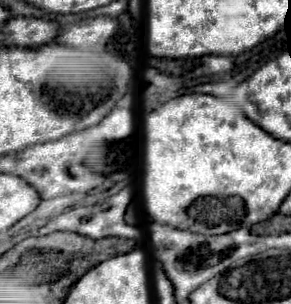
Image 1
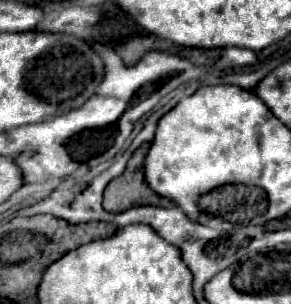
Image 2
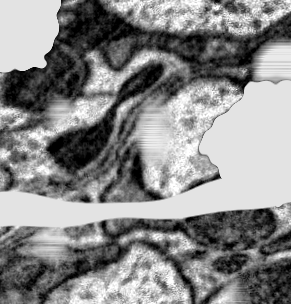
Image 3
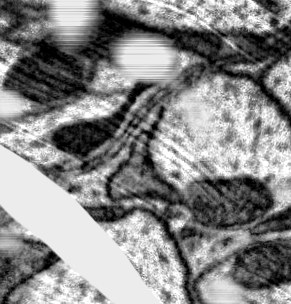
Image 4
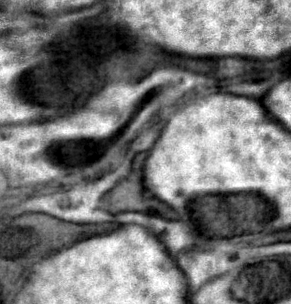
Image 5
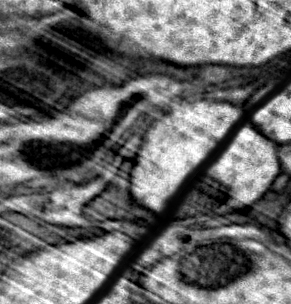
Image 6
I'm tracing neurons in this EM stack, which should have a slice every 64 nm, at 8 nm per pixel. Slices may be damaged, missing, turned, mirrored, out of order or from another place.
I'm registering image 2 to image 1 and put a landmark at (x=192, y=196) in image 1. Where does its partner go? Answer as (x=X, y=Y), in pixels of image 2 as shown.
(x=217, y=186)

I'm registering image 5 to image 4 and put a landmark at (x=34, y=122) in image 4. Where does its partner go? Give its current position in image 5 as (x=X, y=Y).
(x=40, y=132)

